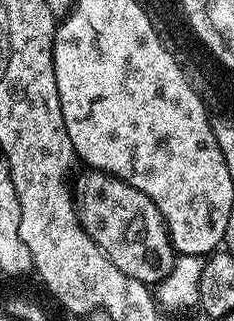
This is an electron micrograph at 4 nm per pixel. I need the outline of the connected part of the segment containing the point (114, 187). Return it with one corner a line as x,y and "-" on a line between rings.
92,168
84,171
71,186
73,205
77,209
77,219
81,228
95,240
101,250
119,272
131,276
135,280
141,278
158,278
163,281
161,274
167,276
165,270
171,272
172,264
169,256
174,251
167,228
159,208
143,192
131,188
123,180
105,174
102,170

